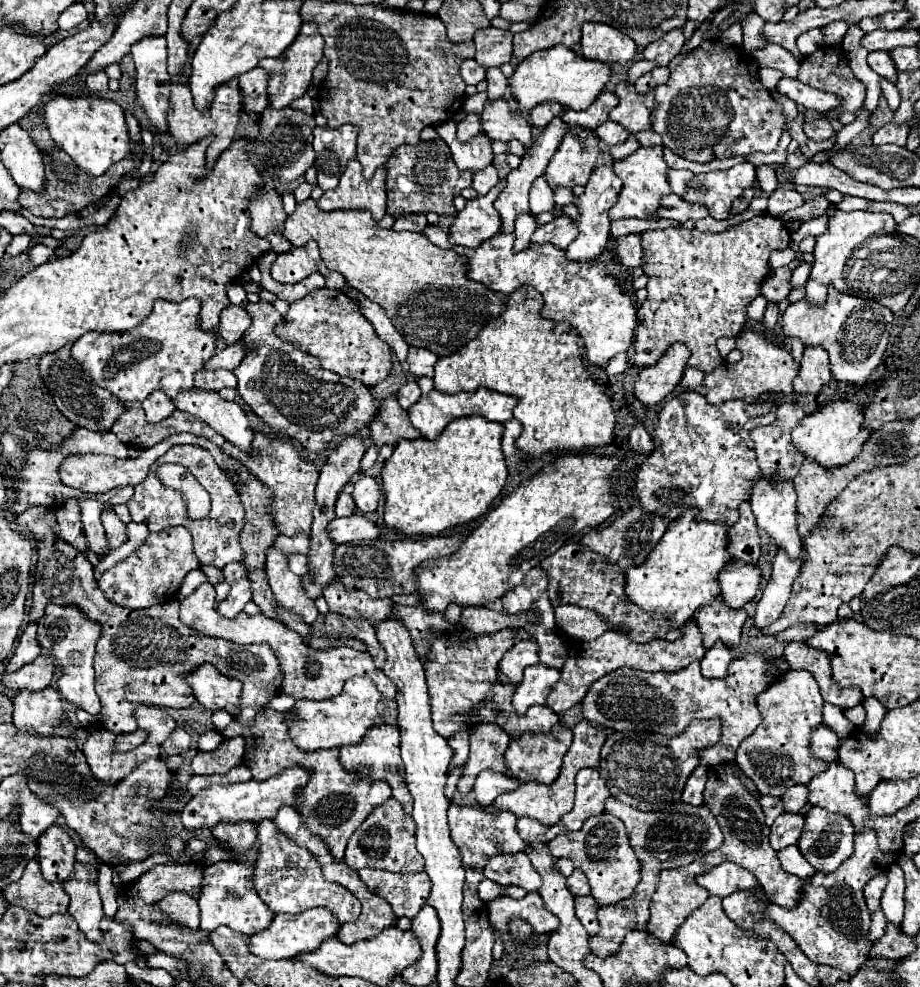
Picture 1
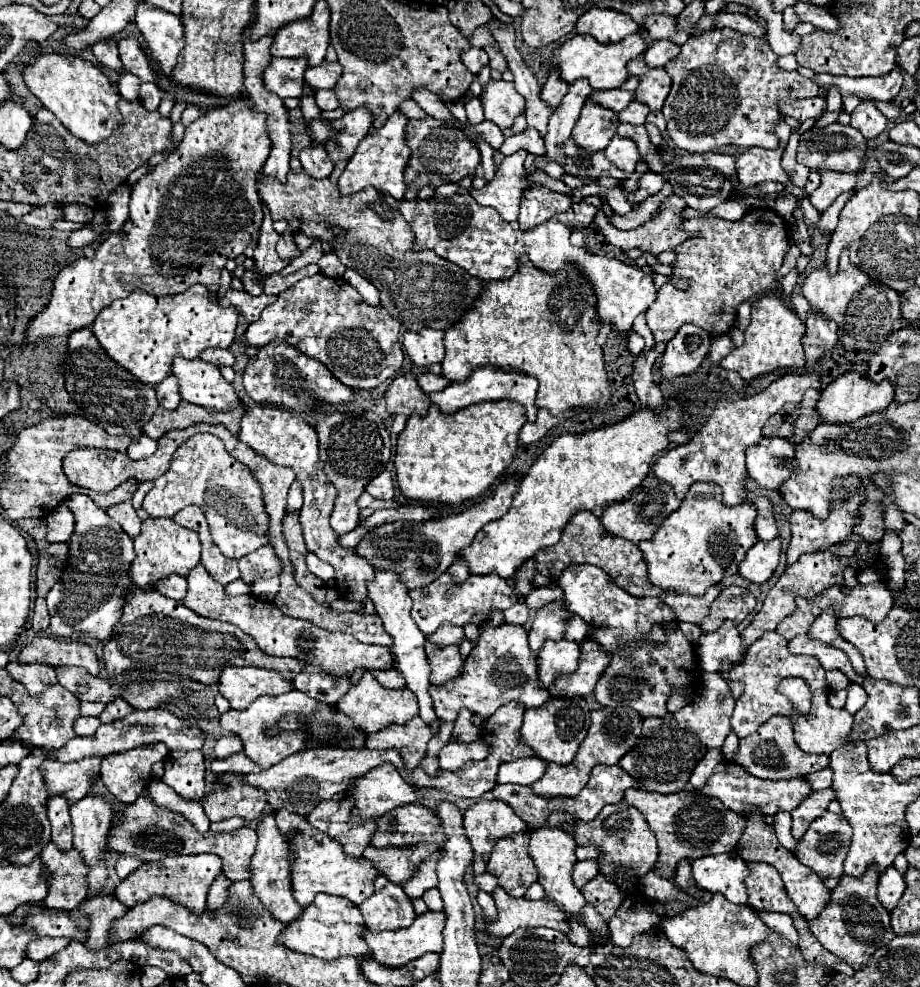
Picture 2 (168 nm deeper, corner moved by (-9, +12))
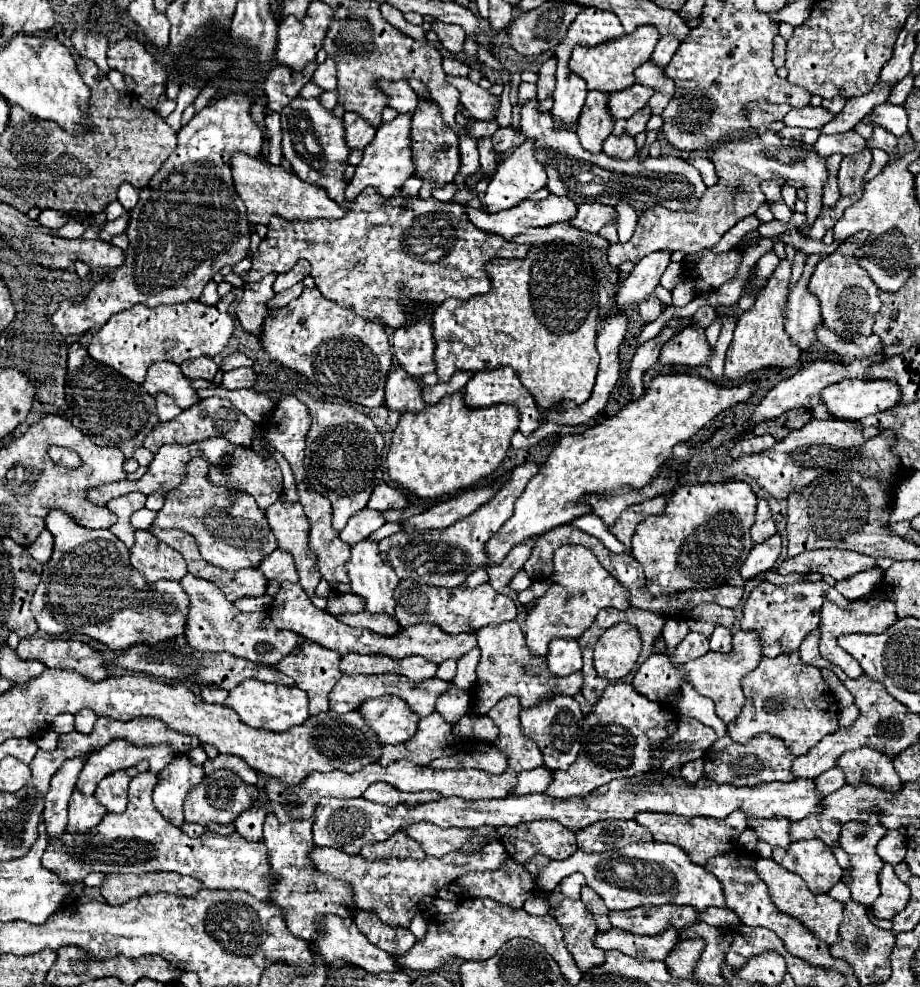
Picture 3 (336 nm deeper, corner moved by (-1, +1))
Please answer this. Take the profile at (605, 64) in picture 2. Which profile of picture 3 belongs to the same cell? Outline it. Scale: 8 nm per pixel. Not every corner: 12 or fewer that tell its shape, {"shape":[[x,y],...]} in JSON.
{"shape":[[645,24],[593,48],[577,46],[569,68],[589,90],[635,84],[657,28]]}

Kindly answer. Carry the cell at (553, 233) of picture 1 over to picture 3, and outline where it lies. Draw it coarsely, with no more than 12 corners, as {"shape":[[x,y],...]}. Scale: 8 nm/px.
{"shape":[[579,204],[573,228],[597,234],[615,224],[615,208]]}

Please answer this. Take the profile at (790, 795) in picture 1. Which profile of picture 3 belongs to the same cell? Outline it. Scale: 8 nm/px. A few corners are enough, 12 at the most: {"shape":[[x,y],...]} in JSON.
{"shape":[[837,766],[815,780],[825,796],[843,788],[845,774]]}

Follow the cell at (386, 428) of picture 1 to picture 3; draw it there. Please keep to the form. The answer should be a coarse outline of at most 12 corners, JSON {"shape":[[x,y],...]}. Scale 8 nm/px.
{"shape":[[399,366],[389,370],[385,404],[419,412],[421,386]]}

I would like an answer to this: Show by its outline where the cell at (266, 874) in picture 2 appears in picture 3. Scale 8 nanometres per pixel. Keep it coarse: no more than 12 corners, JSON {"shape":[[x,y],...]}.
{"shape":[[267,816],[271,902],[305,942],[357,912],[351,886],[311,864],[313,818]]}

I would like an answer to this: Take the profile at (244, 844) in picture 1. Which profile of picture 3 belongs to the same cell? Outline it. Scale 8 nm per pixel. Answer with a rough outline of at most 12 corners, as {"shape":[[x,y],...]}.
{"shape":[[229,770],[207,774],[183,804],[185,822],[231,824],[259,788]]}

